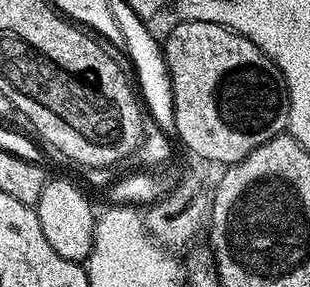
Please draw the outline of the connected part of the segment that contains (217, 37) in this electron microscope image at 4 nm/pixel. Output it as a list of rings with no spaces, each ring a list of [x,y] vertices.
[[[179,21],[175,23],[175,26],[167,33],[166,39],[162,42],[164,59],[167,61],[168,73],[171,76],[172,81],[172,93],[173,93],[173,107],[176,113],[176,131],[178,140],[183,140],[183,145],[191,153],[196,153],[203,161],[216,161],[219,167],[226,167],[228,165],[235,165],[241,159],[245,159],[249,155],[249,151],[257,151],[257,147],[261,147],[261,143],[269,143],[269,139],[279,137],[282,133],[288,132],[287,124],[289,123],[289,95],[287,94],[287,82],[283,79],[283,73],[270,61],[270,59],[260,51],[249,39],[245,39],[240,33],[235,33],[231,29],[226,29],[224,25],[218,25],[217,23],[193,23],[192,21]]]

